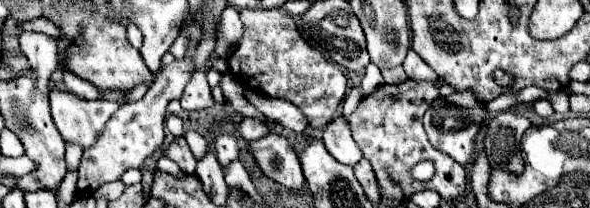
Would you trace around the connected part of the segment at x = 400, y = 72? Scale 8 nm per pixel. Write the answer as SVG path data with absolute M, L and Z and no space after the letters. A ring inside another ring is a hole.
M399 65L399 67L395 67L395 69L387 69L387 71L383 71L383 79L385 79L385 83L393 85L393 83L403 83L403 81L407 81L409 77L407 77L405 69Z

